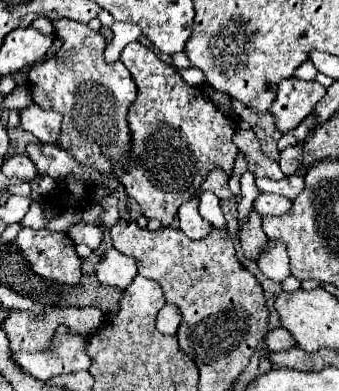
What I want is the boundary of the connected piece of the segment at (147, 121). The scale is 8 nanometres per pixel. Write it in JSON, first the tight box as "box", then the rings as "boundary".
{"box":[121,42,237,228],"boundary":[[[131,42],[121,52],[121,62],[131,72],[137,84],[137,100],[129,112],[129,128],[131,128],[131,168],[127,176],[123,176],[121,184],[125,186],[127,194],[139,204],[141,214],[145,218],[157,218],[163,228],[169,228],[177,216],[181,204],[189,202],[197,188],[205,182],[211,168],[221,166],[227,174],[231,174],[233,160],[237,156],[237,146],[233,144],[235,122],[227,118],[203,92],[193,86],[187,86],[181,76],[173,70],[173,66],[161,62],[153,50],[139,42]]]}

